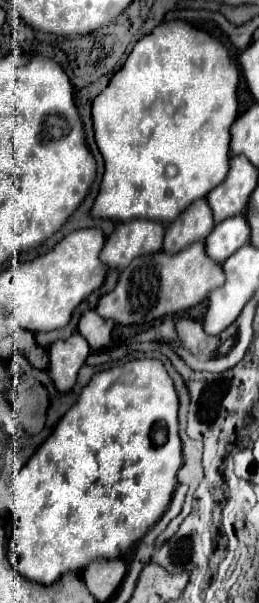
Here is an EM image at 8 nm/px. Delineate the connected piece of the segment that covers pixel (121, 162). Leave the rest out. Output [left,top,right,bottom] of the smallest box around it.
[91,20,239,224]

